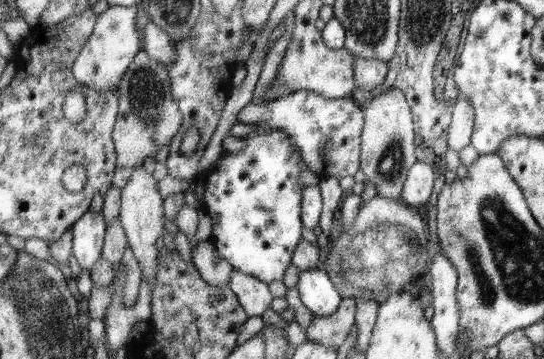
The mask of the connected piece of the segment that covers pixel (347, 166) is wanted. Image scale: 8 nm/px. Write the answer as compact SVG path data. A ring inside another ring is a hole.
M306 90L290 92L276 101L259 105L250 102L238 112L237 121L278 126L288 132L294 138L306 167L319 177L333 175L341 180L360 169L360 136L365 121L362 107L352 97L328 99Z

